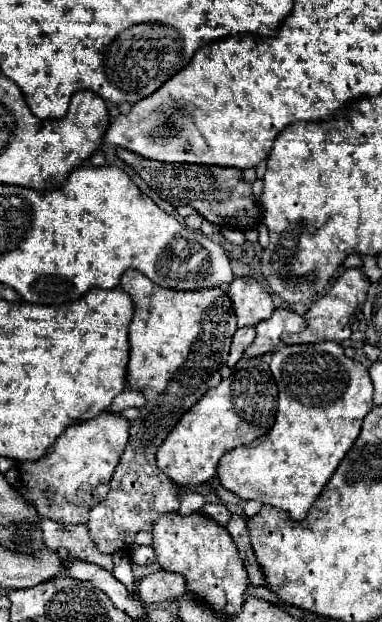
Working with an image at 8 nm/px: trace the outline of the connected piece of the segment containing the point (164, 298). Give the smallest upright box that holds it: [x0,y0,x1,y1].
[86,270,236,554]

